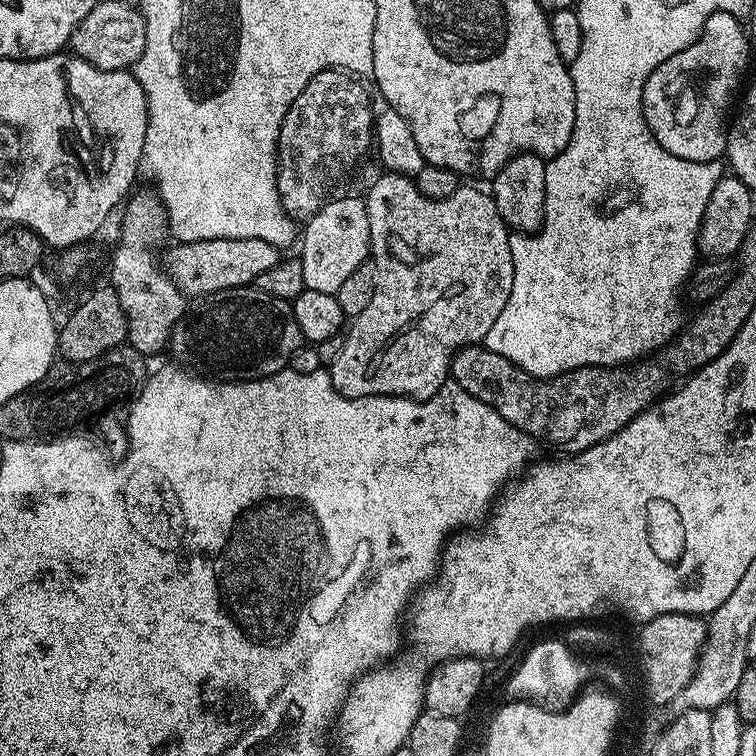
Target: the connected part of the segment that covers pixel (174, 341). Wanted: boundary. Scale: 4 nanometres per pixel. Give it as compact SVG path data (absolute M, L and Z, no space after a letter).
M255 286L231 288L214 294L197 296L184 309L184 316L176 323L168 339L167 351L177 365L195 369L197 373L221 382L258 380L261 376L272 376L288 368L288 359L294 350L302 347L298 322L294 322L291 303L282 298L258 291Z

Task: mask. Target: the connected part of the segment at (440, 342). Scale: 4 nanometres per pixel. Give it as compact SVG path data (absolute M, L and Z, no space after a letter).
M385 171L372 184L372 189L366 195L366 214L370 218L371 260L376 264L376 289L374 298L370 298L370 306L362 310L352 321L344 336L344 345L338 358L330 365L332 384L343 396L362 398L363 396L406 396L409 400L428 400L445 387L450 376L452 356L459 348L467 344L478 344L483 341L485 334L494 326L498 314L502 314L502 306L510 298L510 290L514 282L514 262L510 258L510 229L498 214L495 199L487 191L479 192L476 188L462 186L450 198L431 200L426 198L416 188L415 179L402 176L398 172Z

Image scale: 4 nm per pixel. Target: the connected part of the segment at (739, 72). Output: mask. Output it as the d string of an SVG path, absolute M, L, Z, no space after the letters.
M729 12L710 14L704 23L704 30L699 38L679 56L666 58L664 64L656 67L650 74L646 89L646 115L652 132L678 158L710 162L720 160L728 147L730 113L733 111L732 99L741 91L745 83L744 75L748 72L748 63L752 60L752 48L748 45L748 36L744 33L741 17Z

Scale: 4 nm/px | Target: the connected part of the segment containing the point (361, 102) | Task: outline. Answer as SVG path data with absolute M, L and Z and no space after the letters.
M328 68L314 74L310 82L288 107L276 143L276 186L284 213L293 218L313 216L337 191L340 179L363 158L368 147L374 144L374 104L368 101L368 92L359 84L353 73L338 68Z

